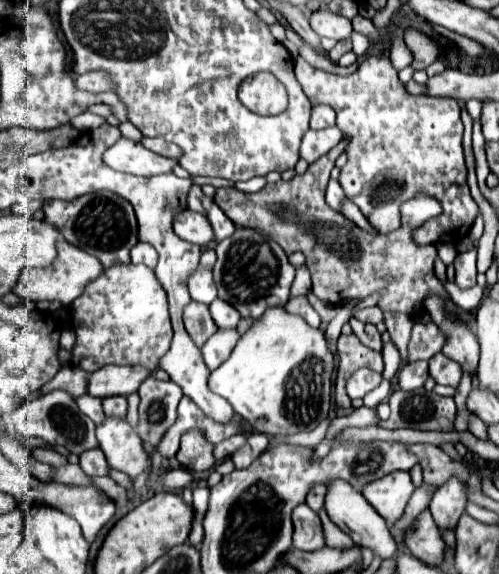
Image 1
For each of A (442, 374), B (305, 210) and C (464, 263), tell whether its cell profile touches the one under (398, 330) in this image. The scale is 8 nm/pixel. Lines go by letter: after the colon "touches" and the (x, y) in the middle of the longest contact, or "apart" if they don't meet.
A: apart
B: touches (400, 312)
C: apart

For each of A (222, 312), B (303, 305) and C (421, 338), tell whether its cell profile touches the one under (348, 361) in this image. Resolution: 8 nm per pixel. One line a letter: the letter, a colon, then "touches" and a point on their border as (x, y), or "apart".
A: apart
B: apart
C: apart

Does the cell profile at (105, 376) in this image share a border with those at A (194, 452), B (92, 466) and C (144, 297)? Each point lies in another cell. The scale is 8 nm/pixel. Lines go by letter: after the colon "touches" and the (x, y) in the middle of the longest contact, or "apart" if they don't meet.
A: apart
B: apart
C: touches (123, 365)

